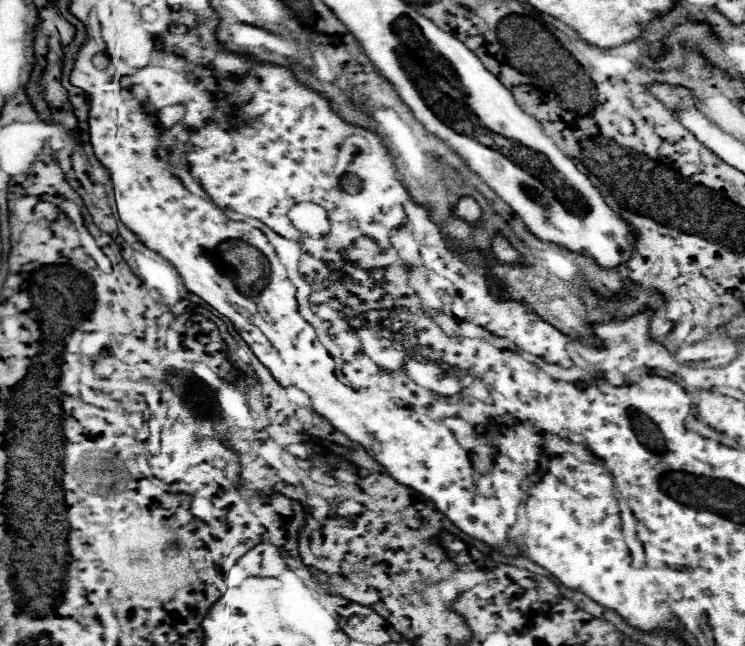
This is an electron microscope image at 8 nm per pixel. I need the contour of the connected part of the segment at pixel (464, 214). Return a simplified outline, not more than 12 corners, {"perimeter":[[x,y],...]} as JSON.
{"perimeter":[[460,198],[456,210],[460,218],[478,222],[480,206],[474,198]]}

